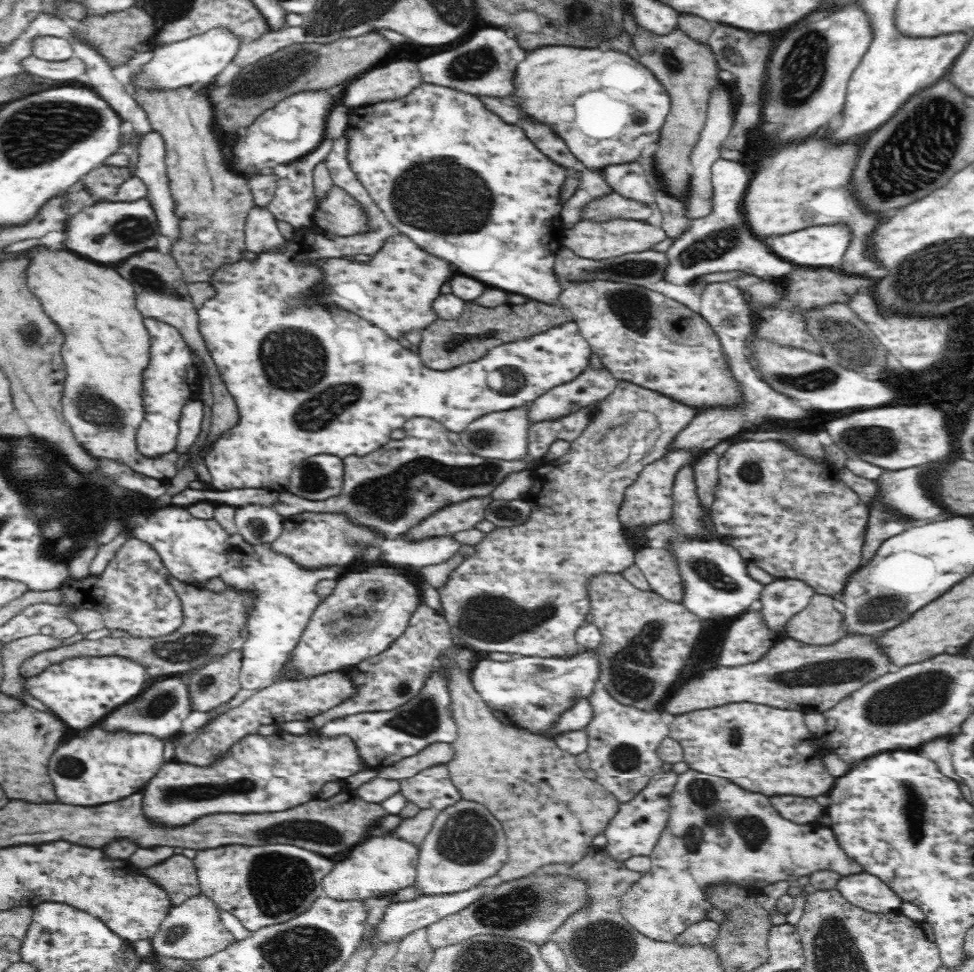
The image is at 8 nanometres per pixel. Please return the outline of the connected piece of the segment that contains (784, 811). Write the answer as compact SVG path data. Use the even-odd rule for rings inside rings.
M778 795L772 796L770 800L774 800L774 808L778 808L780 816L786 816L786 820L794 820L796 824L814 822L824 814L824 808L814 798Z

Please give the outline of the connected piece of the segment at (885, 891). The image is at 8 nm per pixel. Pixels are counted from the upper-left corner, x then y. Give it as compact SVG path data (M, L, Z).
M865 871L843 877L837 883L836 889L849 904L868 912L900 912L904 904L886 883Z

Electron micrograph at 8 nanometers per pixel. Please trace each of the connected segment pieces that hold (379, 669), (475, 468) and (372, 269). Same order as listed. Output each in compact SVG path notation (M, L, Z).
M422 602L415 609L402 636L393 641L384 652L343 670L356 686L355 695L342 704L311 717L311 723L317 730L327 722L343 716L361 712L390 711L406 704L408 700L412 701L425 687L430 672L436 668L440 654L456 649L458 645L459 641L451 634L450 625L443 615Z
M597 406L584 407L584 410L556 422L531 424L526 457L514 461L474 455L461 443L458 432L447 430L430 418L414 418L404 424L408 436L406 440L390 440L382 450L362 457L343 459L344 486L338 495L312 501L286 492L278 494L278 500L272 504L272 508L283 518L301 512L346 515L352 523L378 531L381 539L401 537L444 506L490 495L508 474L530 469L534 462L544 459L557 440L567 440L569 443L575 441L592 421Z
M392 235L368 261L326 260L321 270L326 276L317 284L318 300L322 300L322 304L346 308L398 340L413 330L420 332L428 328L439 319L433 302L441 295L440 287L454 277L452 266L447 260L420 248L409 236Z

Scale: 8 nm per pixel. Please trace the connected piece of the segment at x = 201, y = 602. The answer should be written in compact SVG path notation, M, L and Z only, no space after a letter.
M174 577L169 583L178 593L183 608L183 623L176 632L168 636L159 637L104 637L98 640L82 639L72 645L42 651L28 658L20 667L20 674L33 677L41 673L47 666L59 664L62 661L74 660L75 657L119 656L127 657L146 669L150 678L160 678L166 675L176 675L196 666L209 664L234 649L243 648L246 638L240 635L242 629L247 628L247 612L255 604L251 594L232 590L230 586L224 592L214 592L204 586L189 585Z

